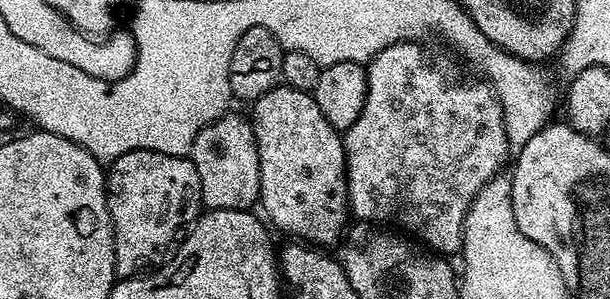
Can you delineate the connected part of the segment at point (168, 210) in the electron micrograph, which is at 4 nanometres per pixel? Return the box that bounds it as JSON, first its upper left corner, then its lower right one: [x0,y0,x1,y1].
[105,151,201,279]

